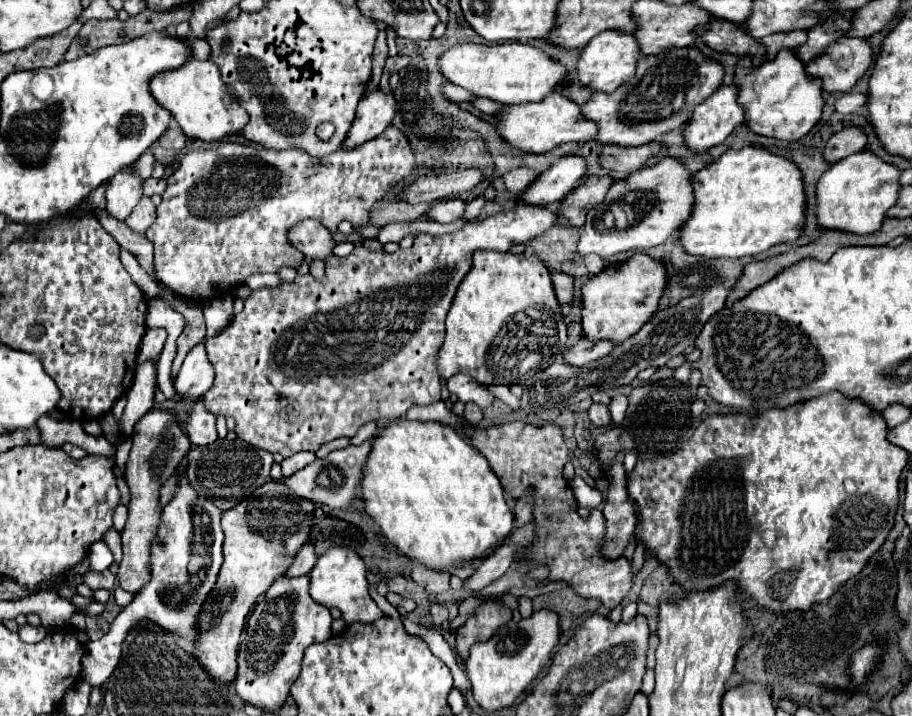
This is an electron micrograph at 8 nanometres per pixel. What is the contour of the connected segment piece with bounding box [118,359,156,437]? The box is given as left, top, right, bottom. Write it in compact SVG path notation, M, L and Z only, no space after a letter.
M148 359L138 363L136 375L130 391L126 393L126 407L120 419L120 431L124 437L132 435L134 425L154 407L154 391L156 391L156 361Z

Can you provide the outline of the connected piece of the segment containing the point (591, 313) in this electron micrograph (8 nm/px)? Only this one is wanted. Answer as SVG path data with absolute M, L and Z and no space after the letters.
M636 253L624 263L606 267L602 273L590 277L590 281L586 281L582 287L584 335L592 341L610 339L614 343L630 339L630 335L638 333L640 327L648 323L652 315L658 311L666 285L668 285L666 265L644 253Z

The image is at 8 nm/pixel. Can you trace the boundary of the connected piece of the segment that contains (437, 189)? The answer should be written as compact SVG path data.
M474 167L442 173L436 177L418 177L412 185L406 187L404 199L410 203L420 203L420 201L436 203L444 197L446 199L456 197L476 189L482 179L484 175L480 173L480 169L474 169Z

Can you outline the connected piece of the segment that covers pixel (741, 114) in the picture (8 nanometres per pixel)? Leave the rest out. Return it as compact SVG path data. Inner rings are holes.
M722 85L694 109L684 129L686 145L692 151L706 151L720 145L746 119L746 109L738 103L738 87Z

